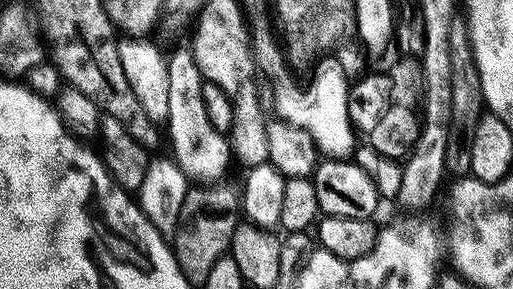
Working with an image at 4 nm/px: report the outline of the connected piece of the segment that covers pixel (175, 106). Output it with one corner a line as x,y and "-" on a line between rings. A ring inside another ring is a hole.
183,50
167,61
169,70
169,114
165,121
167,132
171,135
173,159
179,169
187,175
188,181
199,186
215,186
233,164
231,146
228,137
219,132
209,122
209,114
205,114
205,102
201,98
201,86
204,78
199,73
197,62
190,51

